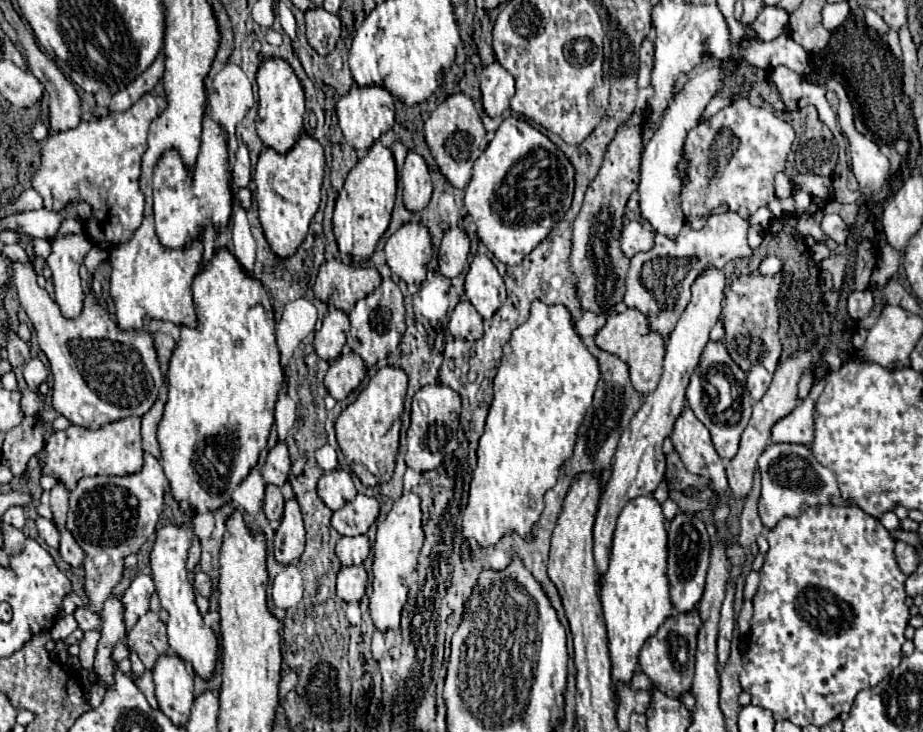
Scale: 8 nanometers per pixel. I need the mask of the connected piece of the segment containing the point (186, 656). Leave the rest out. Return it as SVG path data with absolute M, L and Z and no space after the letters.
M166 525L156 533L156 545L152 549L150 561L152 561L152 579L156 585L158 597L160 597L160 605L168 611L170 619L168 619L168 643L170 643L170 651L178 657L182 657L182 661L188 665L188 669L192 669L192 673L196 677L200 677L202 681L210 681L216 669L216 661L218 661L218 637L216 633L204 625L202 615L196 607L196 599L194 599L194 587L188 579L186 573L186 555L188 555L188 547L192 543L192 533L190 529L184 527L176 527L176 525Z

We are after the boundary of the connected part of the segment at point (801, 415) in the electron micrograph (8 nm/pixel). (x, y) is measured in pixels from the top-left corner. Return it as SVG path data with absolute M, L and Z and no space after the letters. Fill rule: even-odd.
M820 379L810 395L772 429L772 441L776 443L800 443L810 445L814 441L814 403L822 393L824 379Z

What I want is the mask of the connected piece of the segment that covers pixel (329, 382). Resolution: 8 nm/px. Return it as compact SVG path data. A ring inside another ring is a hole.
M344 349L340 357L330 363L324 383L326 383L326 389L332 393L332 397L340 401L350 391L354 391L364 377L366 377L366 365L362 357L358 357L350 349Z

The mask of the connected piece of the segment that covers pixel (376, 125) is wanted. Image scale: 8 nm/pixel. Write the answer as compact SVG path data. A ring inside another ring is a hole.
M354 83L350 87L350 91L344 97L340 97L340 101L336 103L336 113L338 113L338 125L340 125L346 141L354 149L366 151L366 149L372 147L372 143L384 131L388 131L394 125L394 115L396 115L394 97L382 85L366 85L366 87L360 87L360 85Z

